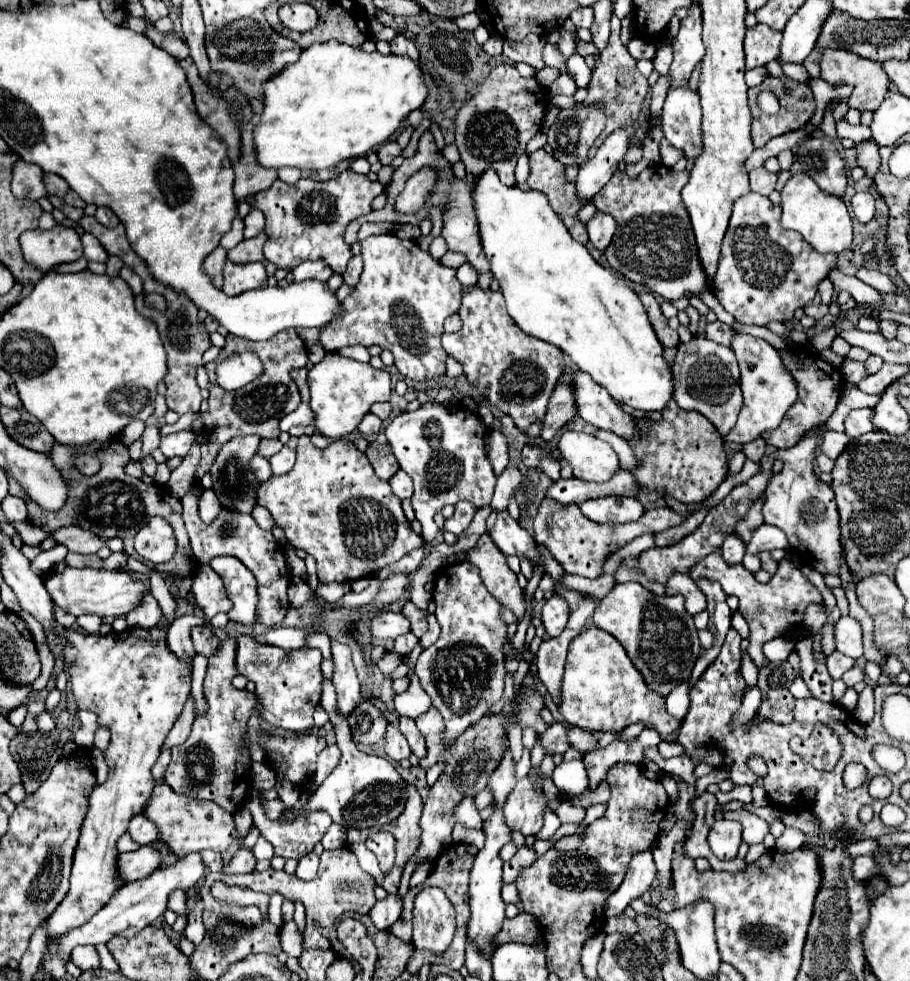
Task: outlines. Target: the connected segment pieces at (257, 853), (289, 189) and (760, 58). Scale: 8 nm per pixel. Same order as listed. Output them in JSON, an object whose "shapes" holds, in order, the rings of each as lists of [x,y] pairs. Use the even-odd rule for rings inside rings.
{"shapes":[[[[258,837],[258,843],[254,847],[254,857],[260,861],[260,859],[272,859],[274,857],[274,847],[264,839],[264,837]]],[[[346,169],[324,183],[314,179],[300,179],[296,185],[282,181],[272,183],[270,189],[256,193],[252,201],[252,205],[266,217],[266,261],[292,271],[302,261],[322,259],[334,269],[334,273],[344,273],[348,261],[352,259],[350,245],[344,243],[344,231],[350,221],[372,211],[372,199],[382,191],[384,187],[378,181],[372,183],[366,175],[358,175],[352,169]]],[[[756,25],[754,29],[746,31],[744,51],[746,51],[746,69],[754,69],[758,65],[766,65],[768,61],[776,59],[780,53],[780,39],[782,33],[774,31],[768,25]]]]}

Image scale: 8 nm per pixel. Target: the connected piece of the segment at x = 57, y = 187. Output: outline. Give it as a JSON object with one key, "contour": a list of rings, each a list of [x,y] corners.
{"contour":[[[44,173],[44,185],[46,185],[48,195],[56,195],[56,197],[64,197],[66,191],[70,189],[68,183],[54,173]]]}

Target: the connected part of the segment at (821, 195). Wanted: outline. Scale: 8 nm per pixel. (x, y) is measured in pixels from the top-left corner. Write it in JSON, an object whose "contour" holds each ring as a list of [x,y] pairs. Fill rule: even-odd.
{"contour":[[[792,175],[782,189],[782,227],[798,231],[818,253],[842,253],[852,243],[852,219],[840,197],[832,197],[814,183],[812,177]]]}

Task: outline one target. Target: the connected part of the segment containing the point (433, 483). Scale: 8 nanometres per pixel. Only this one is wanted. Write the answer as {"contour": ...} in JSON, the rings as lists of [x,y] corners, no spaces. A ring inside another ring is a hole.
{"contour":[[[426,403],[414,413],[404,413],[392,419],[386,425],[384,435],[392,445],[400,469],[404,469],[414,481],[412,507],[422,525],[424,545],[432,543],[438,535],[432,517],[440,513],[444,505],[470,501],[474,507],[484,507],[492,501],[496,475],[486,457],[486,427],[478,415],[464,407],[448,409],[440,403]]]}

